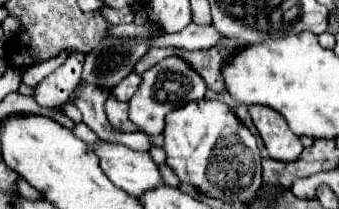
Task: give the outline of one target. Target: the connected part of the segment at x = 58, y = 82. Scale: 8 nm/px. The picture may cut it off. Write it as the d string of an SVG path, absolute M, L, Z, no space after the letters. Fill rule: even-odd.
M72 53L72 57L68 57L68 61L60 69L56 69L48 77L44 77L32 89L34 101L42 107L60 107L60 105L64 105L70 99L76 85L80 83L82 63L84 63L84 55L82 53Z

